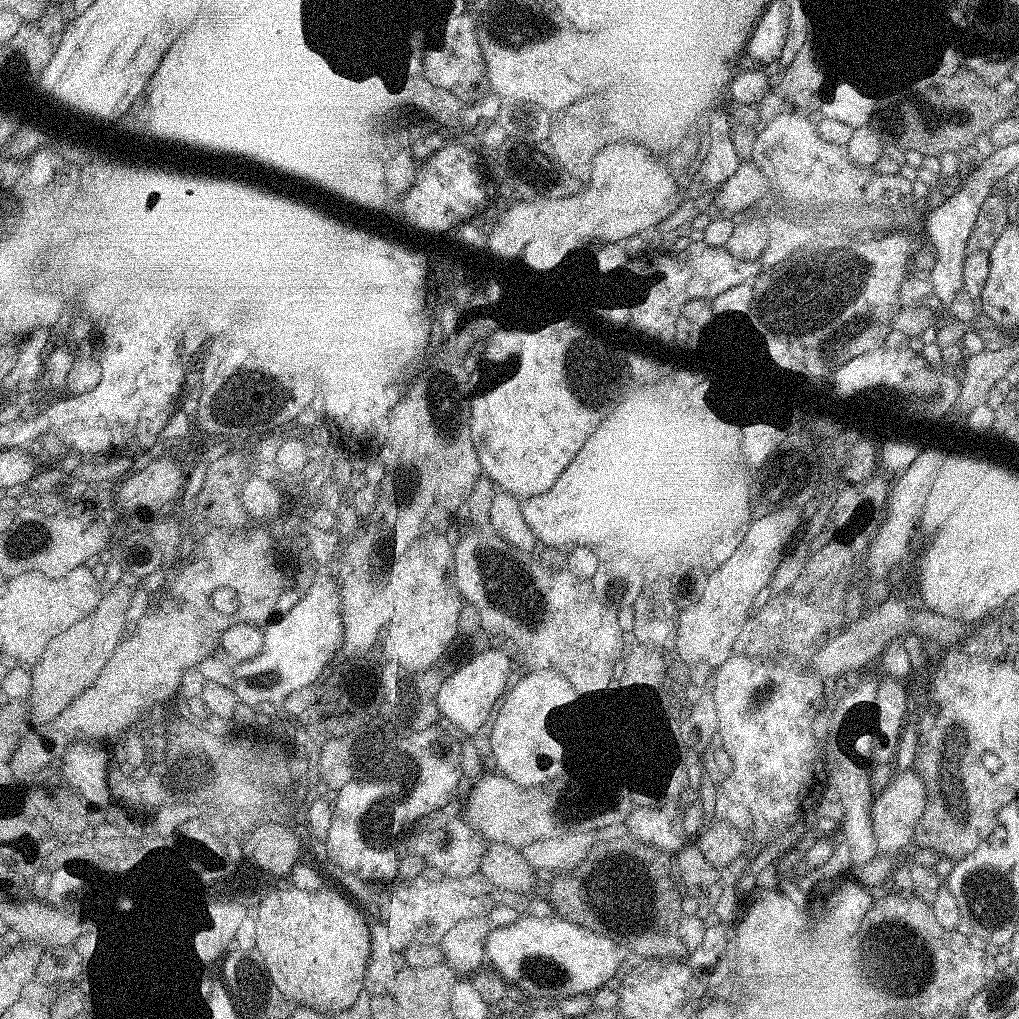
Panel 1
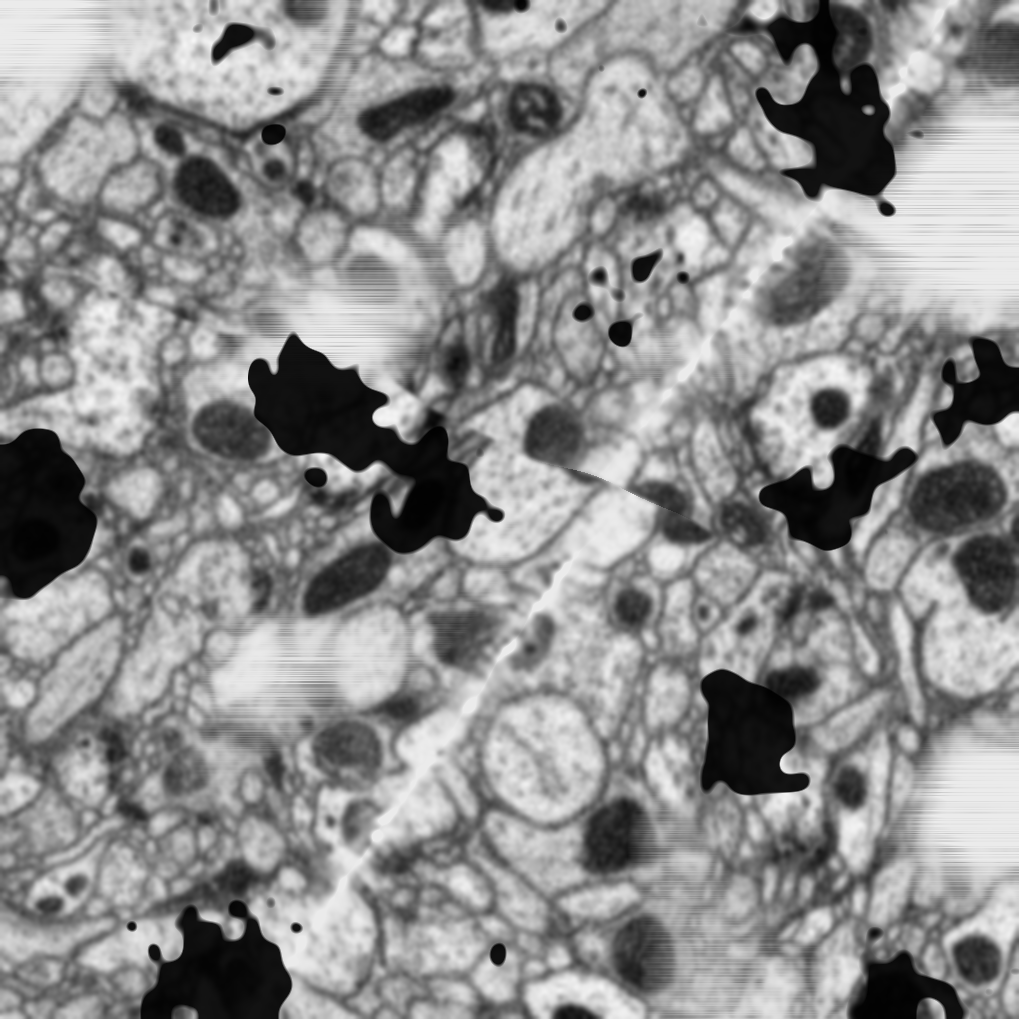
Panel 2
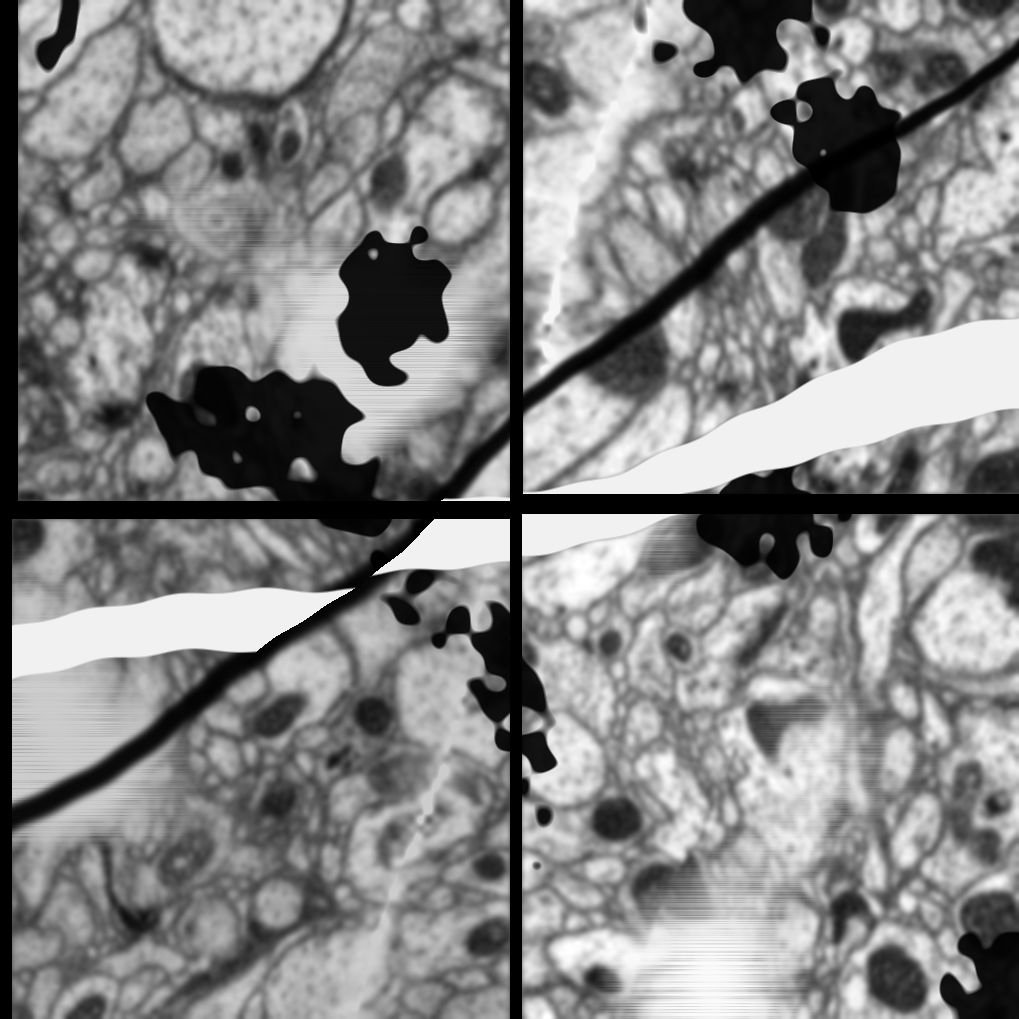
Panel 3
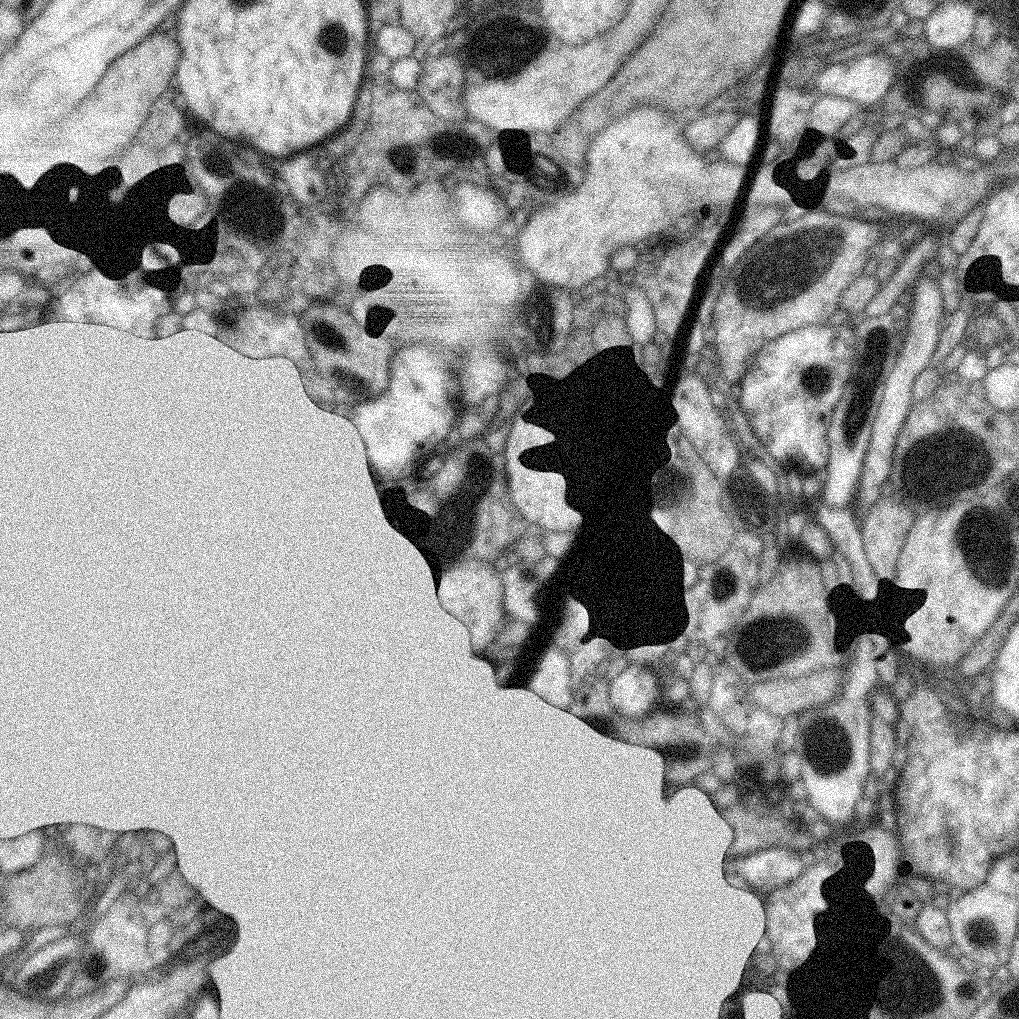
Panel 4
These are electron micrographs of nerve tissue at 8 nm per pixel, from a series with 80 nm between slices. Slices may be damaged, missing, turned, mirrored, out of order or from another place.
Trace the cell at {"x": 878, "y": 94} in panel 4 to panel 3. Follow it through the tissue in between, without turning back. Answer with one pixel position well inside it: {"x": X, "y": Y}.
{"x": 853, "y": 39}

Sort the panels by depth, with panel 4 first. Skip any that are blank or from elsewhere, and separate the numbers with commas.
4, 2, 1, 3

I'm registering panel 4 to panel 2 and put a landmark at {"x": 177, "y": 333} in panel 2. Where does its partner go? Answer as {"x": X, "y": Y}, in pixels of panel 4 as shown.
{"x": 173, "y": 313}

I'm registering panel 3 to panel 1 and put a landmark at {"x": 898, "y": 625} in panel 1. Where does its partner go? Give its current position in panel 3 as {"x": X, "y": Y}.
{"x": 905, "y": 674}

